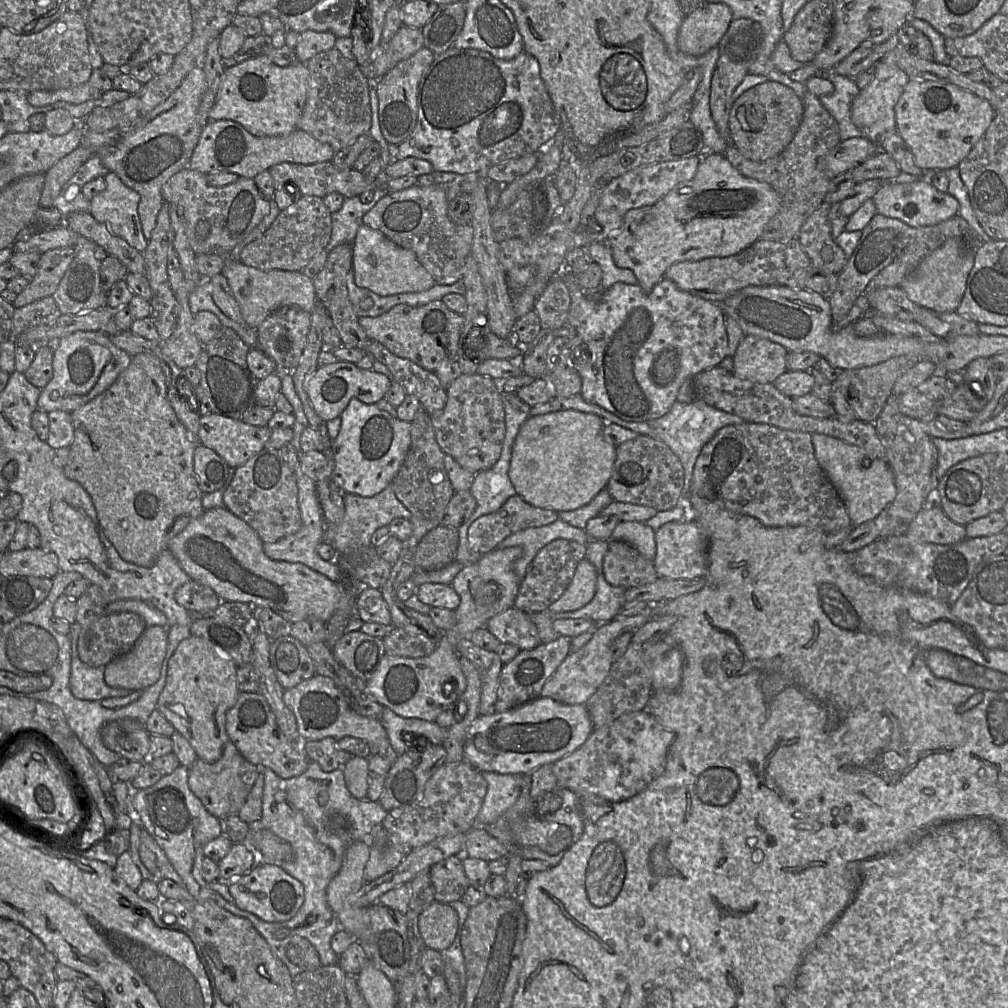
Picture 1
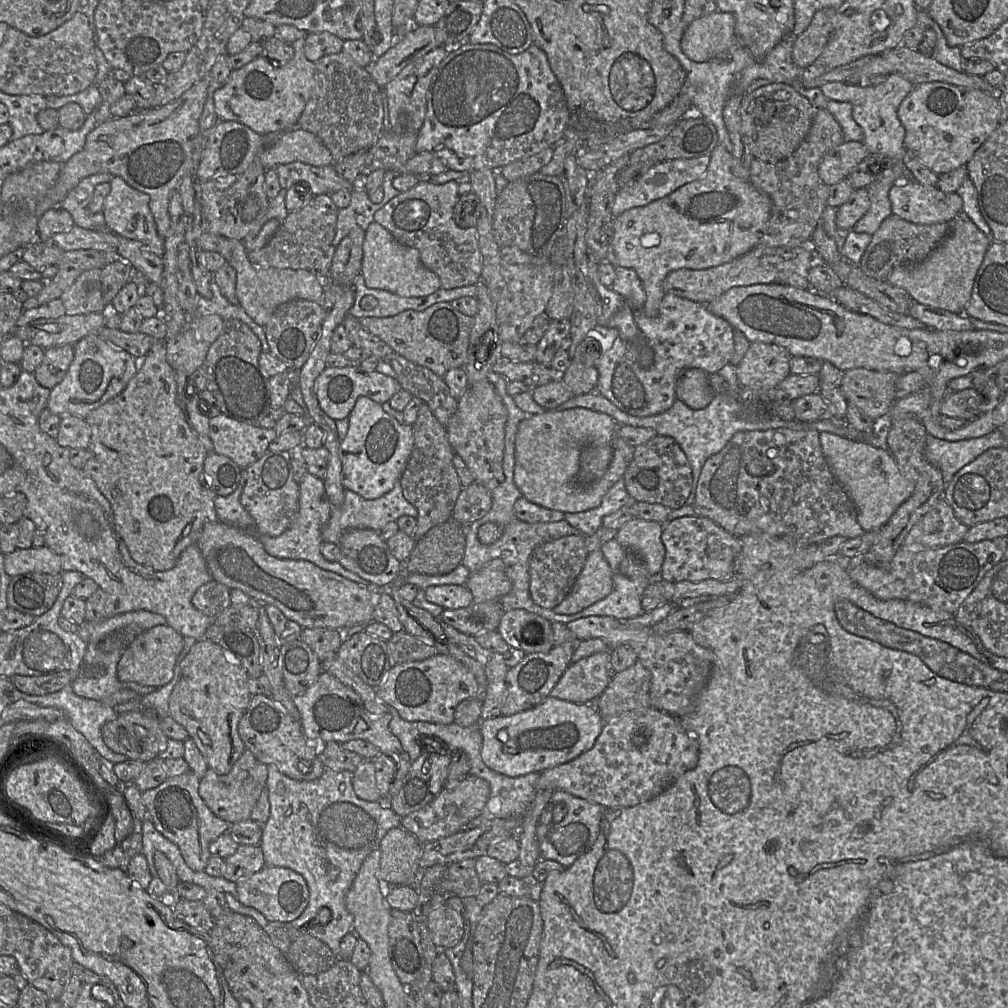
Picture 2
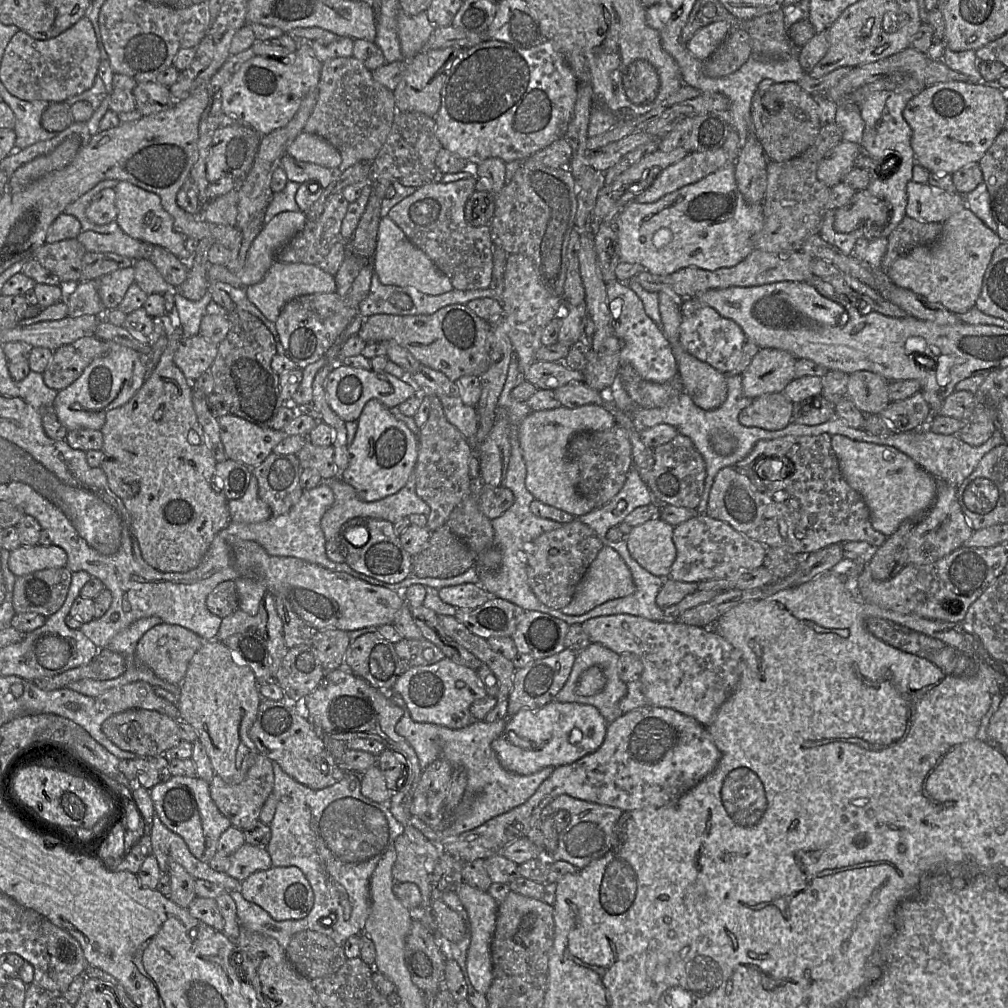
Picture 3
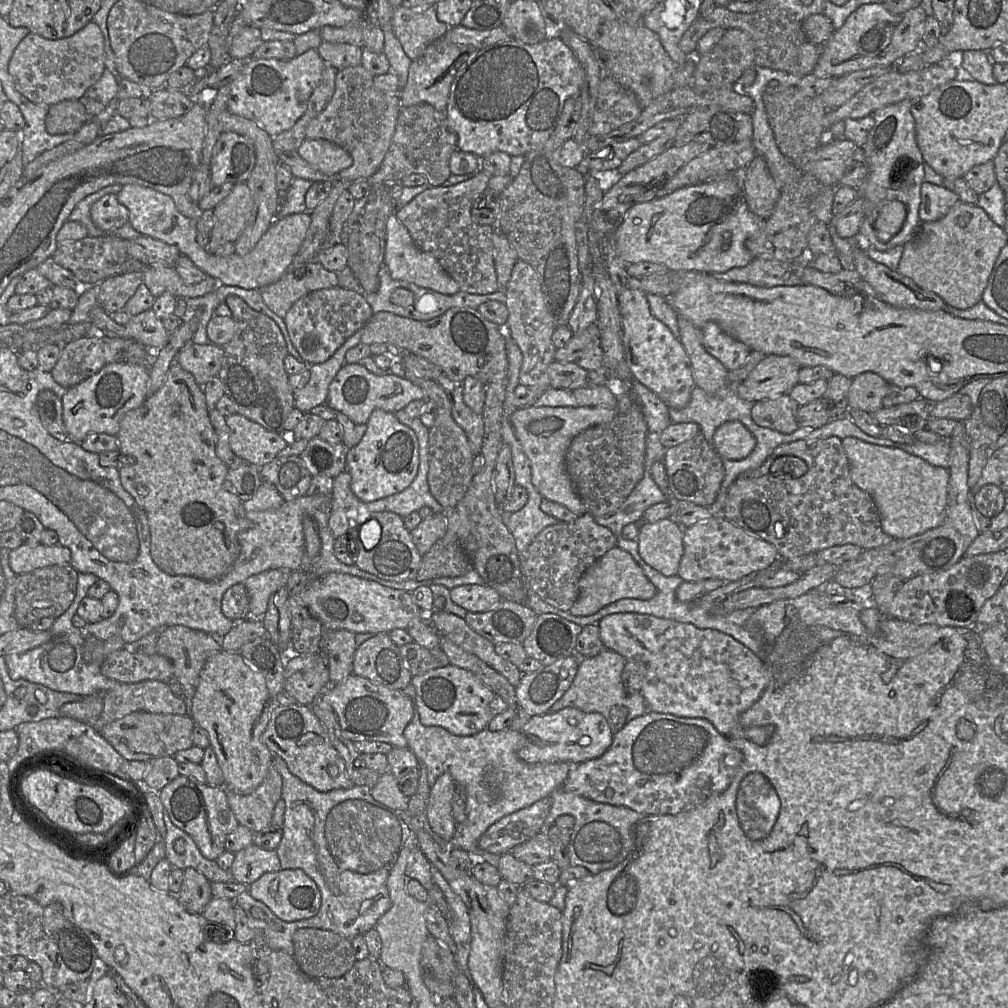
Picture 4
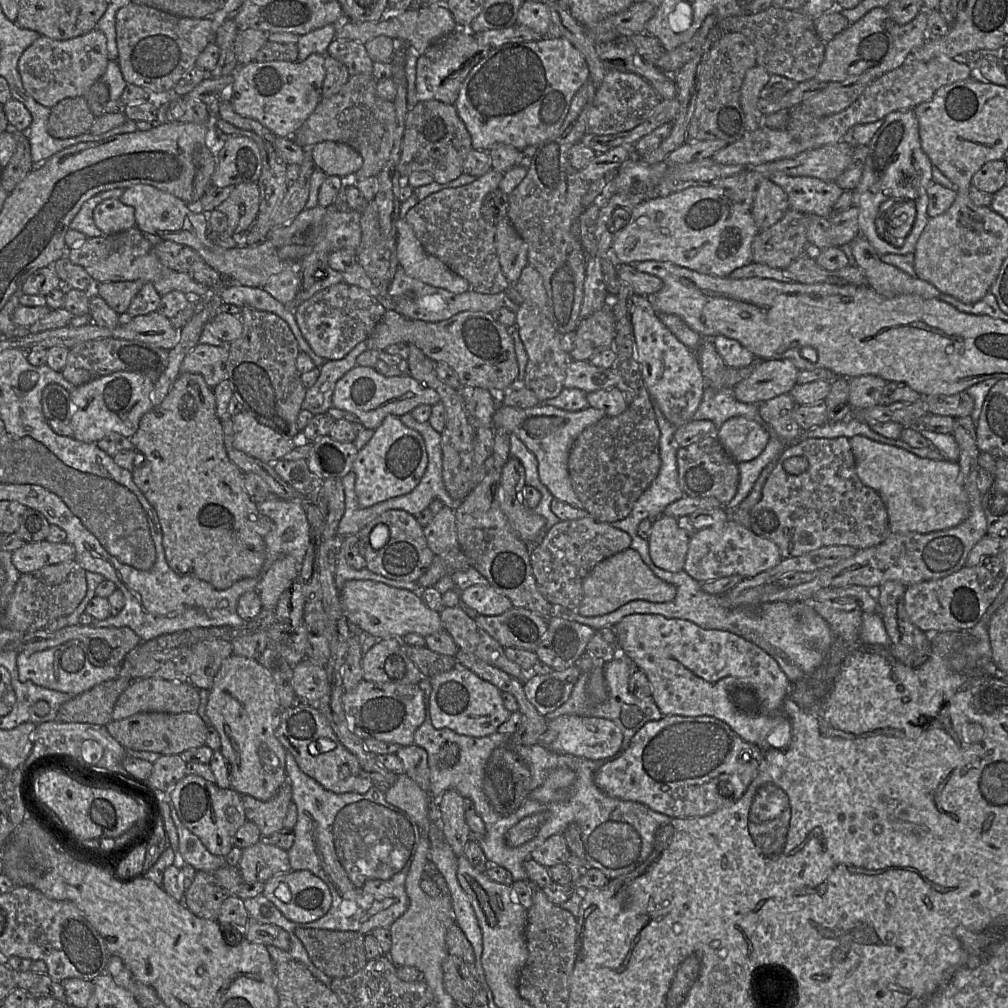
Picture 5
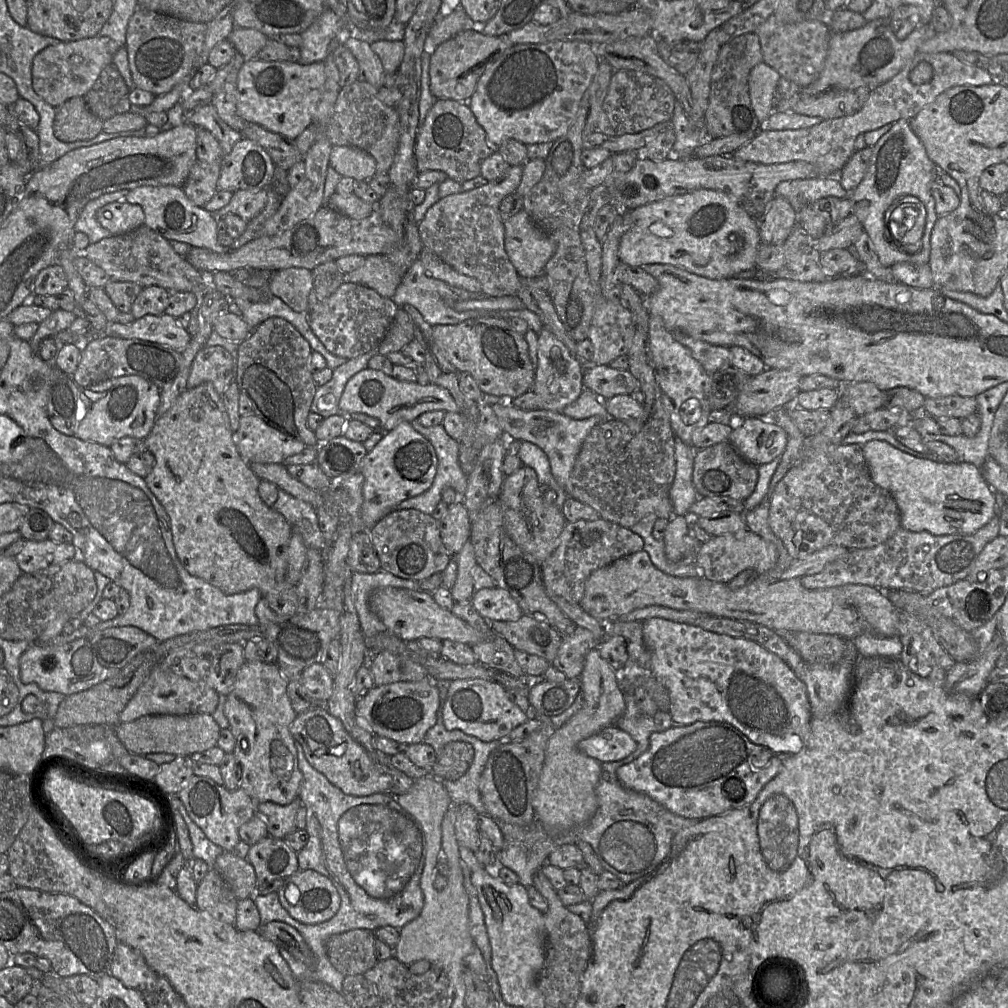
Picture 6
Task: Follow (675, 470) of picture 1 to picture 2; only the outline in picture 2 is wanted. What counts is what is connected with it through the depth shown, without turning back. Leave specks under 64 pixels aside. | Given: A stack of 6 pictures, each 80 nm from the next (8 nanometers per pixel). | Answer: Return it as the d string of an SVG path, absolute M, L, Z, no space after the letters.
M659 435L635 446L633 458L622 479L634 501L657 503L670 509L687 504L693 481L690 463L679 444L672 437Z

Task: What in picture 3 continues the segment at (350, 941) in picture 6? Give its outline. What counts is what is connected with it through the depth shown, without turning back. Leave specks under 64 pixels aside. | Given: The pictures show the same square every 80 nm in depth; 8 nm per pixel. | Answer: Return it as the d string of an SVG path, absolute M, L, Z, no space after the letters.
M310 930L293 935L285 953L295 970L310 980L334 974L348 959L343 945Z

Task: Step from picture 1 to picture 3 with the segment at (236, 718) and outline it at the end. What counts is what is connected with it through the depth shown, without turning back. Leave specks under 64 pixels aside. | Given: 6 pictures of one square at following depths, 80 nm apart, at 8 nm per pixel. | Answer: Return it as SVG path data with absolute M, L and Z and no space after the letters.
M262 699L249 737L261 755L279 764L285 773L312 789L332 786L347 774L339 768L326 748L325 738L315 730L303 709L289 699Z

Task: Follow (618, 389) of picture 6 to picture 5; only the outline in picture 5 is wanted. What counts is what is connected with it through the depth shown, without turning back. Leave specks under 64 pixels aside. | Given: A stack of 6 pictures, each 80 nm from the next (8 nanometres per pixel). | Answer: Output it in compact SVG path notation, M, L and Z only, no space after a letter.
M571 361L567 367L564 388L578 388L587 393L613 387L620 391L628 388L617 369L594 366L588 361Z

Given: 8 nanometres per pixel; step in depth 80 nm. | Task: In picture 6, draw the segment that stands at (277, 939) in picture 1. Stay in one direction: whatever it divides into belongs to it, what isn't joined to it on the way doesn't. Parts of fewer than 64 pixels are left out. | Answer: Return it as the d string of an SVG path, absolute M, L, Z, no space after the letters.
M296 741L298 766L303 774L298 799L307 810L305 830L309 835L307 844L298 851L299 870L314 870L328 877L339 892L341 905L337 913L320 924L304 924L290 916L280 903L277 892L260 895L253 901L260 914L261 925L269 922L283 922L297 929L316 956L314 966L306 966L283 949L280 954L299 980L322 982L341 993L345 976L331 964L326 953L326 940L334 935L354 929L377 930L391 926L401 929L414 920L422 911L424 895L420 879L425 864L425 839L415 819L397 802L390 793L376 793L370 796L353 796L345 794L333 785L324 774L317 771L304 755L304 745Z

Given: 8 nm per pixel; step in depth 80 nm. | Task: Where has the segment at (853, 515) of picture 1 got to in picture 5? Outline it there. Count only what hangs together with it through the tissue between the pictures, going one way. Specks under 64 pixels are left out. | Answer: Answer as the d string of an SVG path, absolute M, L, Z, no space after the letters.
M854 436L849 443L860 481L881 497L892 534L928 534L953 528L969 515L970 506L957 462L920 458L901 448Z

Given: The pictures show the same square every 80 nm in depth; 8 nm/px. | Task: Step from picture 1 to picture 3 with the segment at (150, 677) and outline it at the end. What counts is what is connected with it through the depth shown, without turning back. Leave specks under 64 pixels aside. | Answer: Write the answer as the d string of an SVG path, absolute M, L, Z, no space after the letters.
M161 623L150 628L139 639L135 649L135 658L138 665L149 668L160 679L180 686L191 659L206 641L182 626Z

